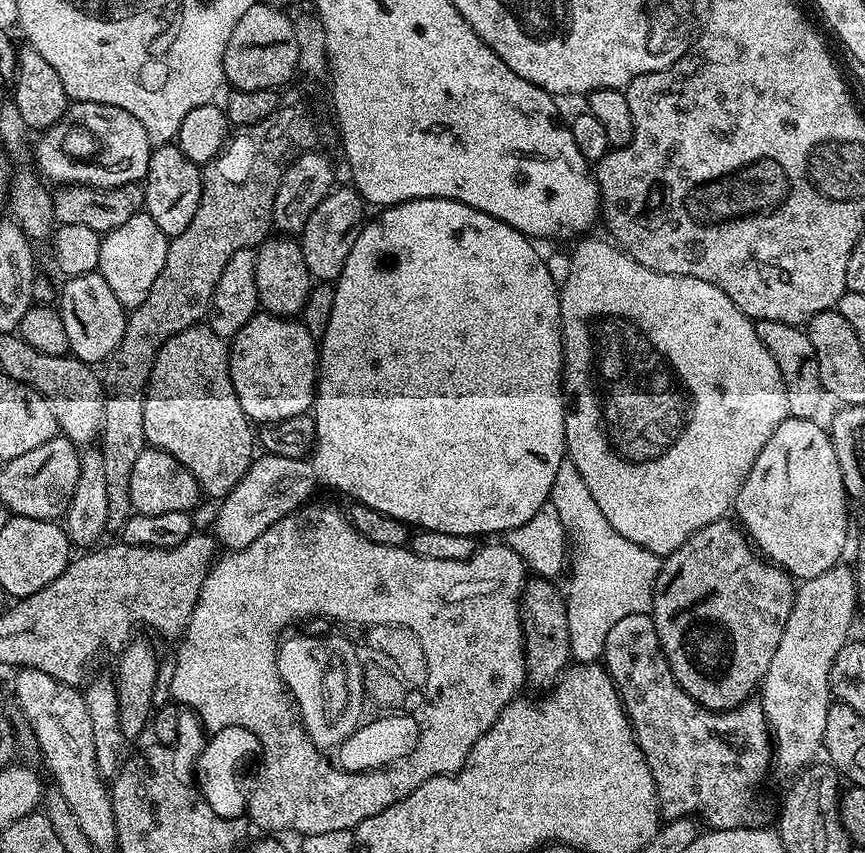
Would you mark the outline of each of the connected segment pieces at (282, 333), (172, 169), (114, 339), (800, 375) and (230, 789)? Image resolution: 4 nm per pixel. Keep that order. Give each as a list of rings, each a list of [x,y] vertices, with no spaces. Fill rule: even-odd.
[[[257,314],[236,336],[231,337],[228,367],[232,369],[232,385],[249,421],[260,426],[277,424],[295,416],[303,416],[313,407],[318,379],[318,344],[299,319]]]
[[[175,143],[161,144],[153,147],[148,174],[143,181],[144,207],[150,218],[158,222],[158,230],[171,238],[180,236],[186,226],[190,226],[190,218],[194,218],[194,210],[198,210],[198,202],[202,198],[204,177],[201,165],[190,162],[182,154]]]
[[[99,271],[81,276],[70,276],[63,282],[65,283],[64,288],[62,284],[58,292],[58,311],[66,326],[66,338],[71,355],[84,364],[99,365],[101,362],[107,361],[122,342],[126,309],[120,305],[118,298],[114,298],[114,290],[110,290],[110,286],[106,286],[106,278],[102,278]]]
[[[757,320],[755,326],[758,338],[762,338],[762,346],[766,346],[774,362],[778,362],[778,370],[786,386],[789,417],[793,420],[816,420],[820,407],[823,406],[824,400],[826,401],[826,393],[818,370],[818,358],[814,354],[814,342],[810,342],[807,331],[795,324],[773,320]]]
[[[224,727],[208,739],[208,744],[194,762],[197,789],[214,814],[224,820],[239,819],[247,809],[248,797],[240,780],[240,768],[248,757],[259,753],[260,740],[245,727]]]

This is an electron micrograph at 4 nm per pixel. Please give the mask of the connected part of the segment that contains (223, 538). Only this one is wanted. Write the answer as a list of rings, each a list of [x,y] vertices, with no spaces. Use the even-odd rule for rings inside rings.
[[[260,454],[253,459],[246,474],[234,486],[230,495],[219,501],[220,513],[216,516],[214,535],[225,549],[235,550],[250,546],[254,538],[261,536],[274,522],[286,518],[296,509],[304,507],[313,499],[318,489],[320,472],[314,470],[311,458],[295,460],[281,456]]]

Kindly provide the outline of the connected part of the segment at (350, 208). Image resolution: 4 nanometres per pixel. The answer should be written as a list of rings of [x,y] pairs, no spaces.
[[[337,187],[329,192],[325,200],[318,202],[314,214],[310,214],[310,222],[306,222],[304,231],[299,233],[302,258],[313,281],[334,282],[340,277],[342,266],[346,266],[346,258],[350,254],[350,246],[354,246],[356,233],[365,219],[366,202],[355,187],[347,187]]]

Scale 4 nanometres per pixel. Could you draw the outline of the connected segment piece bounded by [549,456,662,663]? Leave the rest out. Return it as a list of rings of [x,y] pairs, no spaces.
[[[567,456],[554,474],[549,501],[556,506],[560,526],[569,540],[572,576],[564,592],[564,605],[572,657],[577,663],[595,663],[603,657],[606,637],[619,619],[651,609],[662,560],[614,530]]]

